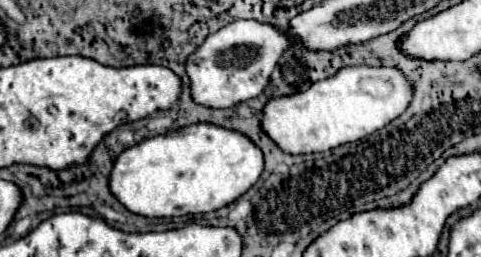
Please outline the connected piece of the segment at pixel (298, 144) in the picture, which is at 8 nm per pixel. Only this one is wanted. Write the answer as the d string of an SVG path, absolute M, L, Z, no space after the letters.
M346 67L334 77L314 83L310 89L266 101L262 111L262 131L290 155L328 151L370 135L398 115L412 101L412 85L394 67Z

